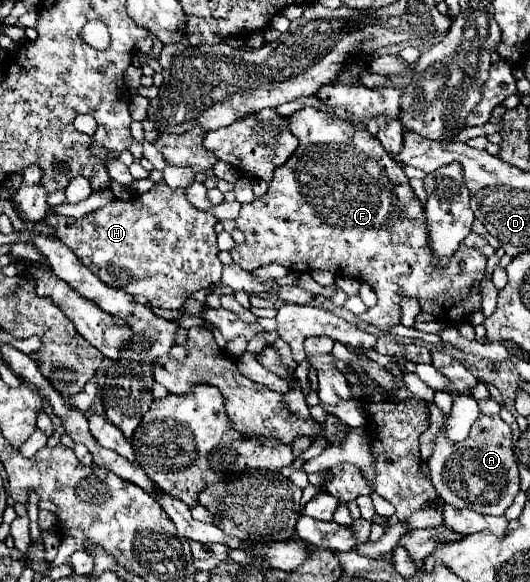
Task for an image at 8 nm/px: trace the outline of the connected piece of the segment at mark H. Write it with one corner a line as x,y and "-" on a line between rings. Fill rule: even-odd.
162,180
150,192
132,194
130,200
114,198
104,208
90,212
84,218
68,218
60,214
52,214
44,224
52,226
56,236
82,260
86,268
90,268
102,282
110,284
110,288
124,290
128,294
144,294
148,302
156,308
178,310
184,306
188,296
196,290
208,288
214,282
220,282
222,262
218,260
218,246
216,246
216,218
208,212
194,208
186,192
182,188
172,190

